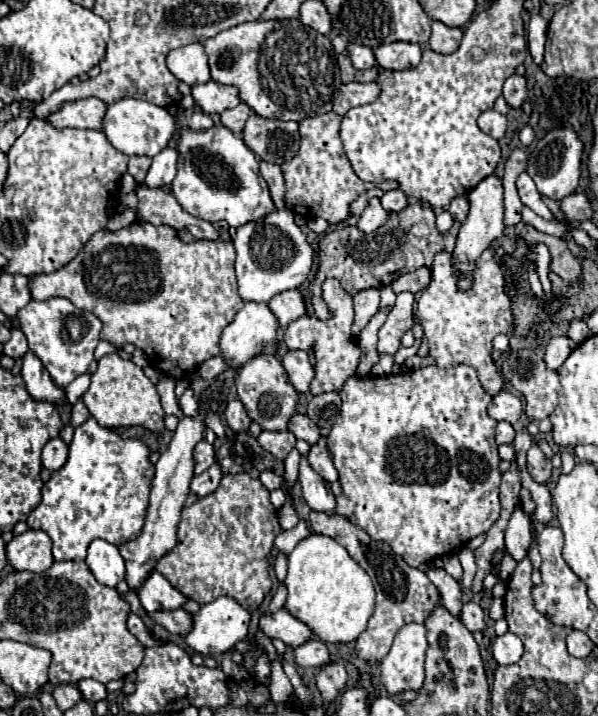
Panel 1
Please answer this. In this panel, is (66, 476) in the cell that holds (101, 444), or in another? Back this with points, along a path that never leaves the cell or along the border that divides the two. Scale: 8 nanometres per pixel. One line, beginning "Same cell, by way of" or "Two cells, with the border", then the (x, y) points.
Same cell, by way of (81, 457)

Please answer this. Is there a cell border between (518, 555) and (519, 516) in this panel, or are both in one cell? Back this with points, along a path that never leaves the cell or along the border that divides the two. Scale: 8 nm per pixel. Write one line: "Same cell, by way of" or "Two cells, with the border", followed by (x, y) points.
Same cell, by way of (516, 543)

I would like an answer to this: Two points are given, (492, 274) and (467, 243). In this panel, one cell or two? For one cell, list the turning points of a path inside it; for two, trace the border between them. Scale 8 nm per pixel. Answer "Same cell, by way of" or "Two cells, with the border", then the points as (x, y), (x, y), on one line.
Two cells, with the border (451, 253), (457, 289), (467, 292), (474, 285), (474, 272), (477, 268), (478, 258), (491, 247)

